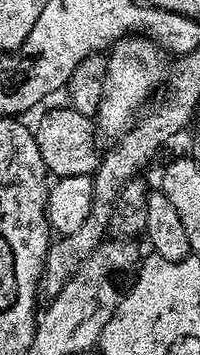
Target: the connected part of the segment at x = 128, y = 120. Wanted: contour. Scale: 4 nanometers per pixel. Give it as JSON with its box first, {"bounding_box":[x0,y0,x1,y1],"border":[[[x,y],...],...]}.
{"bounding_box":[96,34,168,142],"border":[[[141,34],[127,36],[126,39],[118,41],[118,43],[115,44],[113,48],[109,49],[108,55],[106,56],[106,93],[104,94],[104,98],[100,102],[100,110],[98,111],[98,115],[96,117],[97,131],[101,133],[103,137],[105,137],[104,135],[106,135],[108,138],[107,141],[113,142],[117,140],[119,136],[122,136],[123,134],[130,131],[130,129],[134,127],[136,121],[139,119],[140,113],[143,111],[142,103],[144,103],[145,100],[148,99],[149,96],[153,94],[154,87],[156,87],[157,84],[159,87],[159,85],[163,83],[164,77],[167,75],[168,64],[165,64],[165,62],[162,61],[162,59],[164,59],[164,53],[162,49],[159,48],[158,45],[155,44],[153,40],[147,40],[146,37]]]}

